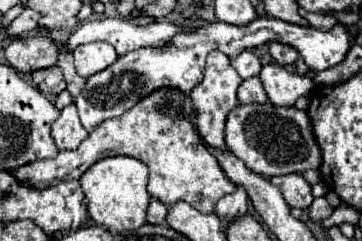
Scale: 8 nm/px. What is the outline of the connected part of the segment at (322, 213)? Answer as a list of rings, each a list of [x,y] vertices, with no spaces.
[[[315,198],[313,204],[309,206],[309,216],[311,216],[311,220],[315,220],[315,222],[321,222],[321,220],[329,218],[331,214],[333,214],[333,208],[329,206],[329,202],[327,202],[325,198]]]

